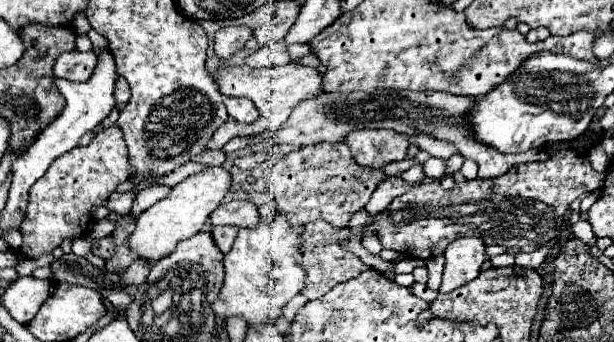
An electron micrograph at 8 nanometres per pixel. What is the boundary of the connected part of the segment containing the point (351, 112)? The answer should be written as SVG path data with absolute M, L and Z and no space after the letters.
M375 90L375 92L351 92L351 94L321 94L317 98L303 100L299 106L293 108L291 116L283 122L281 128L275 132L261 132L251 138L233 138L223 146L223 152L235 152L247 146L253 146L257 142L269 142L269 144L291 144L291 146L311 146L319 142L343 142L345 134L369 128L391 128L395 132L413 136L413 134L427 134L433 138L447 140L459 148L459 152L465 158L473 158L479 162L479 174L477 178L499 178L503 176L511 166L519 162L535 162L535 160L547 160L549 152L545 150L527 150L525 154L497 154L497 150L489 150L487 146L481 146L479 142L473 142L465 130L461 130L461 114L473 106L473 100L467 96L455 96L447 92L413 92L413 90Z

